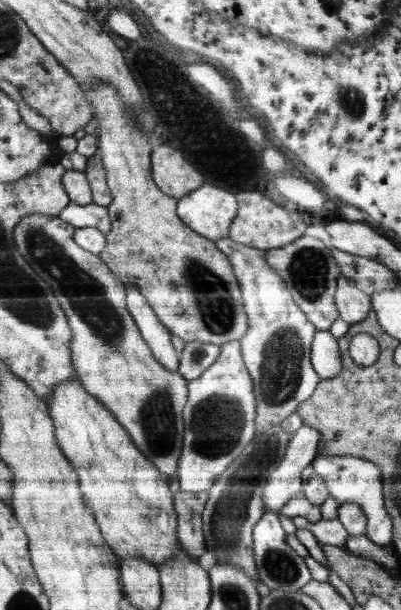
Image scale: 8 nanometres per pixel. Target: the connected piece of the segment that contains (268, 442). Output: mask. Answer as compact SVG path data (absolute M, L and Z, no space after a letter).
M280 424L269 427L263 433L255 433L239 457L210 485L207 491L208 500L201 514L205 547L213 551L215 561L229 563L241 569L256 583L259 583L259 576L253 555L252 529L266 511L261 492L270 473L275 471L283 460L291 436L293 432L283 429Z

